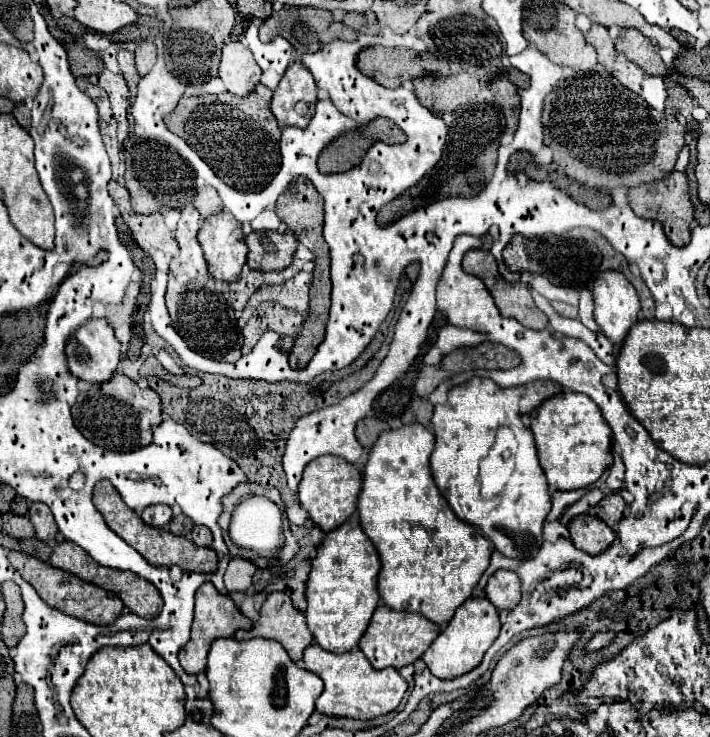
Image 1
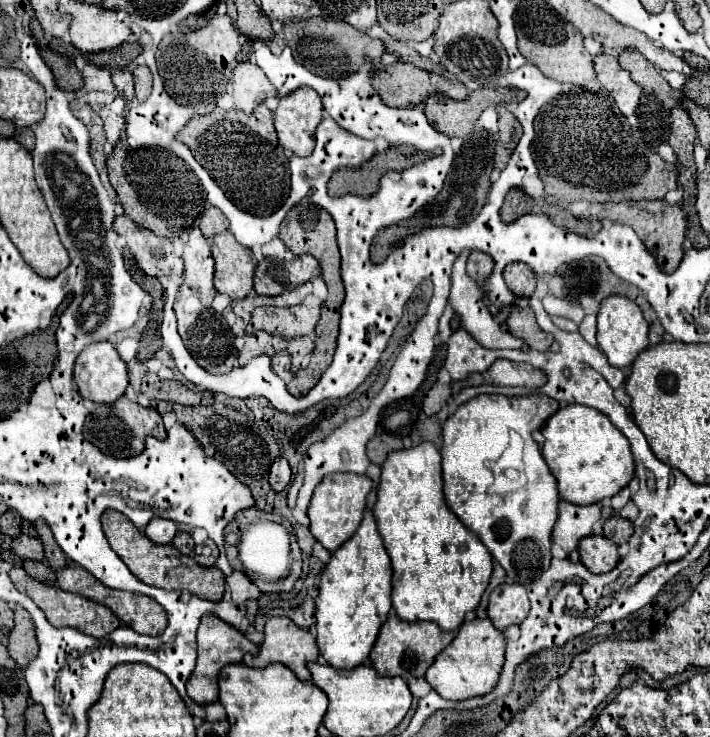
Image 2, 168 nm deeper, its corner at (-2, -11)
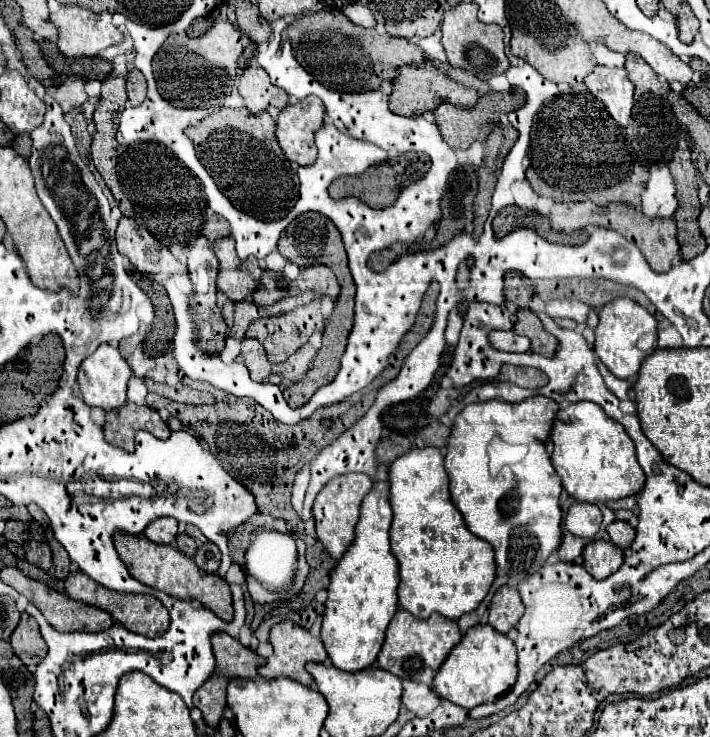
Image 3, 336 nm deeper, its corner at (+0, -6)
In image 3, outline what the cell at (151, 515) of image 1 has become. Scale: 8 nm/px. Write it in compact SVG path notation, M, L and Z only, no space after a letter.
M160 517L156 521L152 521L146 529L144 529L144 535L146 539L150 539L152 543L158 543L158 545L170 545L174 543L176 539L176 519L172 517Z

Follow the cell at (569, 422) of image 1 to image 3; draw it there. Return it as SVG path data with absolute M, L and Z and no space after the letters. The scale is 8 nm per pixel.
M580 401L560 409L550 435L554 443L552 465L562 477L564 489L576 501L602 503L638 495L644 487L644 471L636 461L634 443L624 427L610 419L600 405Z

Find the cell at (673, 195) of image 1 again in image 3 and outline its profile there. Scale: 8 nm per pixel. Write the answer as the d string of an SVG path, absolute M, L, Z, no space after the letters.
M612 203L612 205L606 205L604 211L602 211L602 227L610 227L610 229L618 231L630 243L634 243L644 253L648 265L656 273L670 271L674 259L678 257L680 245L676 241L676 223L672 219L650 219L650 217L634 211L632 207L626 207L626 205L620 205L620 203Z

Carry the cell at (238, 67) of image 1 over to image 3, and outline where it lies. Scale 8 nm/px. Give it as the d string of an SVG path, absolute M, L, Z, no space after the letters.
M260 67L244 69L238 83L238 91L246 101L246 109L254 115L266 111L268 107L284 109L288 105L288 93L272 85L268 73Z

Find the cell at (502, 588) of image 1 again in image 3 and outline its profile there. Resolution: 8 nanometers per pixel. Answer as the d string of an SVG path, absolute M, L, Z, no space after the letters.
M506 585L494 595L490 603L488 625L494 627L498 633L506 635L512 627L516 627L522 615L524 615L524 603L520 599L520 593L514 587Z

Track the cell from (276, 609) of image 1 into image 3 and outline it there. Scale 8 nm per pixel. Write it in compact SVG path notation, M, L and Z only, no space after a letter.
M282 621L278 625L272 627L270 631L270 643L274 647L274 655L266 661L264 667L258 669L260 677L264 679L278 679L278 677L288 677L288 679L294 679L298 683L302 683L304 687L310 687L312 685L312 677L310 673L304 669L304 665L308 661L314 661L314 663L324 663L328 659L326 655L326 649L322 645L322 639L320 637L314 637L308 629L292 623L292 621Z

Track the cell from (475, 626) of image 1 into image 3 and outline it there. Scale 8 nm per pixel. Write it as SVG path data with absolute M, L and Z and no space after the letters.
M476 625L476 627L468 629L468 633L460 641L460 647L454 647L452 653L448 655L448 659L444 661L444 665L440 667L440 671L438 671L436 679L434 679L434 691L442 699L446 699L446 701L450 701L450 703L454 703L458 707L474 709L474 707L478 707L482 703L490 703L496 697L504 695L512 687L512 683L516 683L516 647L514 647L512 639L498 633L490 625Z

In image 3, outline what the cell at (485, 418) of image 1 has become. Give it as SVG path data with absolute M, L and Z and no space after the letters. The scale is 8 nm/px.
M536 395L536 397L530 397L522 403L486 401L486 403L468 405L464 411L460 411L456 421L454 421L450 439L448 439L448 451L444 457L444 467L446 467L446 473L450 477L452 501L460 509L468 529L476 537L488 541L494 547L496 565L506 575L520 576L523 571L524 577L528 577L528 575L536 573L546 563L548 555L560 547L562 481L550 463L550 457L544 449L544 443L538 441L530 433L534 423L532 423L532 419L526 417L524 407L558 407L558 403L548 399L548 397Z

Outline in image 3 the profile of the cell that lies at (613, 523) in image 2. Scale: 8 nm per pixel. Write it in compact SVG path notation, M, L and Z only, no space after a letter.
M614 521L608 527L608 535L614 545L618 545L620 549L628 549L636 537L636 531L626 521Z

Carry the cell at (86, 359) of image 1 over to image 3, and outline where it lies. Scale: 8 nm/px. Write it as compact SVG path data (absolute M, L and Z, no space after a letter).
M100 345L80 365L78 383L84 403L106 411L122 407L126 403L126 385L130 377L132 369L120 351L112 345Z

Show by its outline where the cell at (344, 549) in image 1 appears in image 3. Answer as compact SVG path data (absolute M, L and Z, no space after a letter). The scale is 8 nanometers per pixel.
M374 481L370 493L362 501L356 539L330 573L322 641L332 665L342 671L356 673L376 661L386 627L398 609L398 561L390 553L390 521L390 485L388 481Z

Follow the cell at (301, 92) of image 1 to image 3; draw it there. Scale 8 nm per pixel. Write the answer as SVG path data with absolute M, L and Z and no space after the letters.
M306 97L288 105L278 115L276 137L288 161L312 165L316 161L314 135L324 125L324 105L316 97Z

